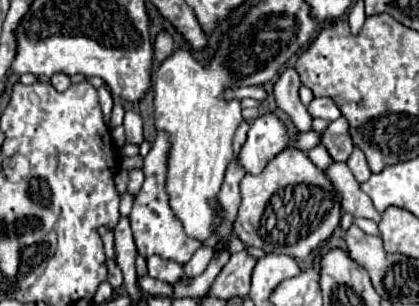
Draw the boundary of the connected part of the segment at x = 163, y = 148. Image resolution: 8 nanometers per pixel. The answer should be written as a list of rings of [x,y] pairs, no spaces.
[[[158,135],[150,153],[144,157],[144,165],[142,165],[144,185],[142,185],[136,201],[134,201],[134,207],[132,207],[132,213],[130,213],[130,225],[132,225],[132,231],[134,231],[134,241],[136,241],[138,253],[142,257],[156,253],[164,259],[172,259],[172,261],[184,265],[186,261],[190,261],[190,257],[194,255],[194,251],[202,243],[186,237],[182,223],[174,217],[174,213],[168,205],[168,195],[166,195],[166,189],[164,189],[166,153],[168,153],[168,139],[166,139],[166,135]]]

